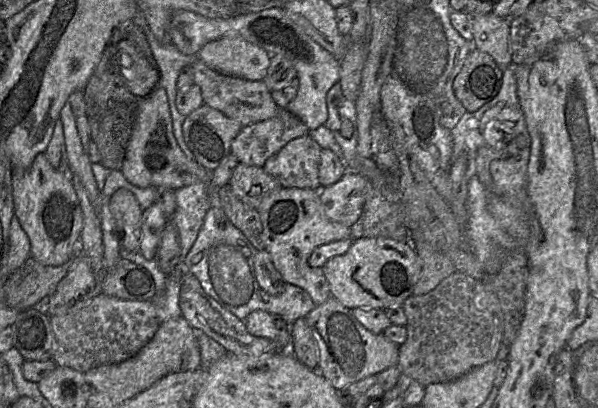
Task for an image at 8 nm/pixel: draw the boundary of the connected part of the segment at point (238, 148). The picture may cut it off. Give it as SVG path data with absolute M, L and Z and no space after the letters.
M286 109L273 118L244 126L231 144L230 153L239 163L263 167L266 160L277 153L289 141L308 134L307 126Z

